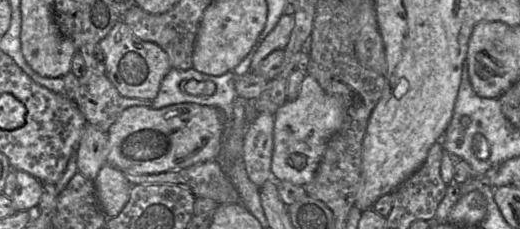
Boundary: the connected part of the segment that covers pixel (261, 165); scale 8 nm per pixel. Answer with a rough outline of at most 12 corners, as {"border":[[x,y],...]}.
{"border":[[274,115],[246,129],[243,161],[260,188],[272,178]]}

